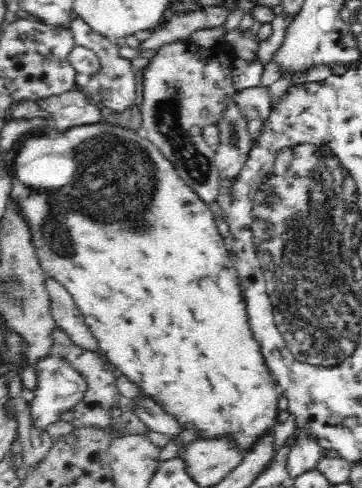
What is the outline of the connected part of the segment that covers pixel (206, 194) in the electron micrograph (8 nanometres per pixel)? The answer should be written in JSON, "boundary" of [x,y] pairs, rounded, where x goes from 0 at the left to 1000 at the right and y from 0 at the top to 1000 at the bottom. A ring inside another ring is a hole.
{"boundary":[[[522,82],[453,90],[434,102],[434,111],[412,121],[412,131],[395,141],[395,213],[387,221],[392,258],[406,262],[412,287],[434,299],[456,324],[478,334],[511,377],[525,381],[572,418],[602,414],[613,371],[597,338],[597,309],[566,287],[558,266],[572,256],[594,256],[599,248],[613,246],[616,232],[649,215],[649,197],[657,191],[644,176],[638,125],[624,119],[588,119],[580,111],[580,100],[552,96]]]}

